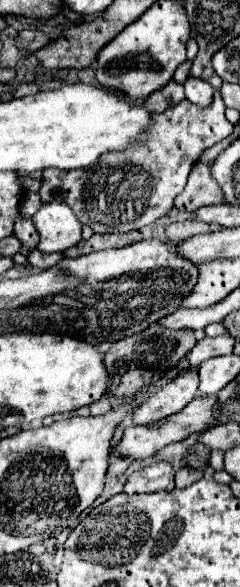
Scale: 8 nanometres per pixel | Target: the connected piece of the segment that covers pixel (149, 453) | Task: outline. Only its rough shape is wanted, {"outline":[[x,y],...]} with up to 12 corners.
{"outline":[[200,395],[180,413],[132,425],[112,453],[146,461],[204,431],[216,399]]}

